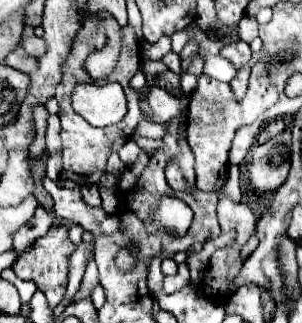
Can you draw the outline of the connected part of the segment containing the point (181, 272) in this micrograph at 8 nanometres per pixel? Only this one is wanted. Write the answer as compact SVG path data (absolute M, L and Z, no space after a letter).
M180 264L180 266L178 266L178 272L176 272L174 276L164 278L164 290L166 290L168 294L172 294L172 292L176 292L176 290L182 290L182 288L188 286L188 284L190 284L190 274L188 274L188 266L186 266L186 264Z

